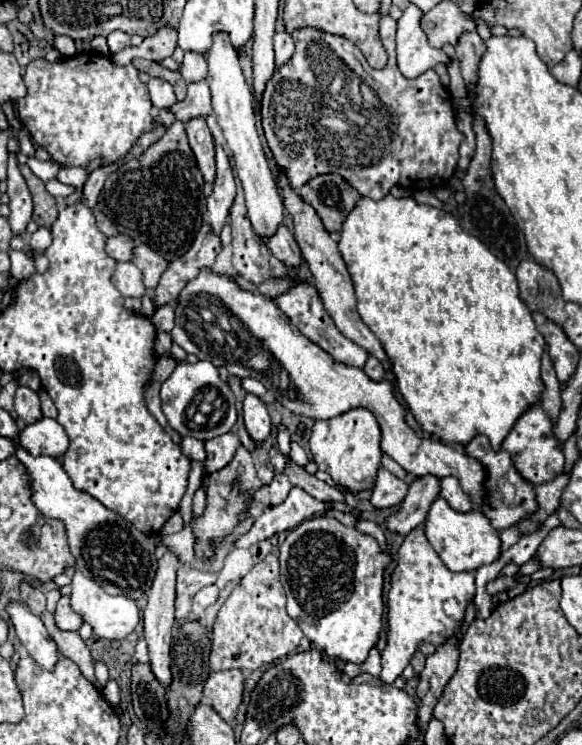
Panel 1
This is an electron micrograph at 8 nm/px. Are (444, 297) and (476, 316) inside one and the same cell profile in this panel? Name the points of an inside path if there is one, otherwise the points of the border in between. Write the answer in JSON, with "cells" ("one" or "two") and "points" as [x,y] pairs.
{"cells":"one","points":[[470,319]]}

